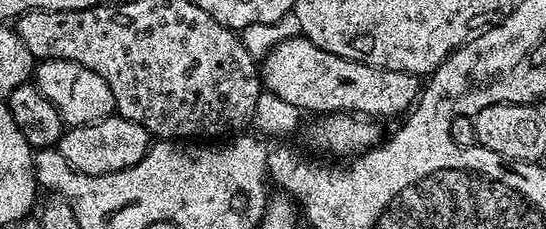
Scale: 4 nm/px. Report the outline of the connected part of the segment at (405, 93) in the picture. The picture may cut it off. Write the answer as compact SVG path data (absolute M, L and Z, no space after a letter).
M301 35L284 39L275 49L271 49L261 58L260 81L265 92L280 95L280 99L292 103L292 107L300 111L306 112L307 109L310 115L353 113L367 119L383 119L382 117L394 117L397 113L405 114L420 97L420 81L415 74L376 69L373 65L349 61L340 55L332 55L332 51L316 47L316 43Z

